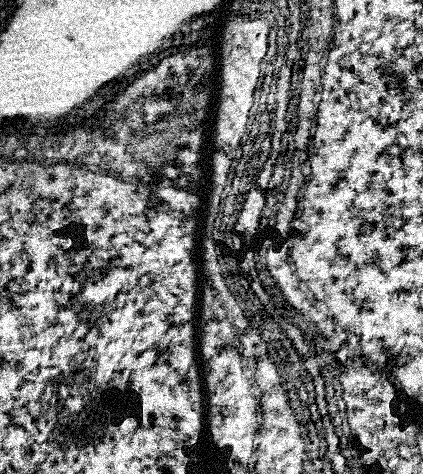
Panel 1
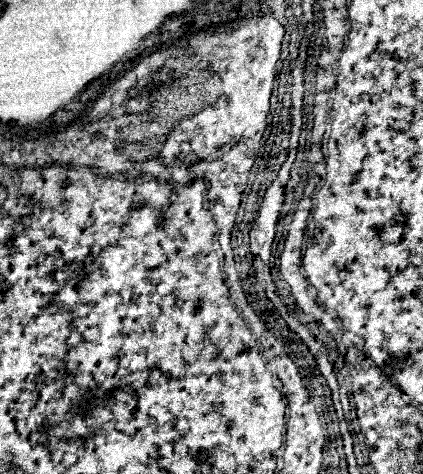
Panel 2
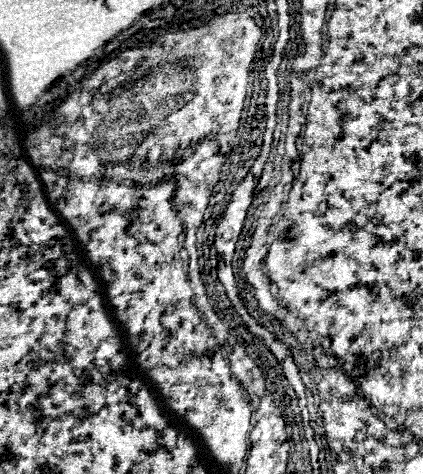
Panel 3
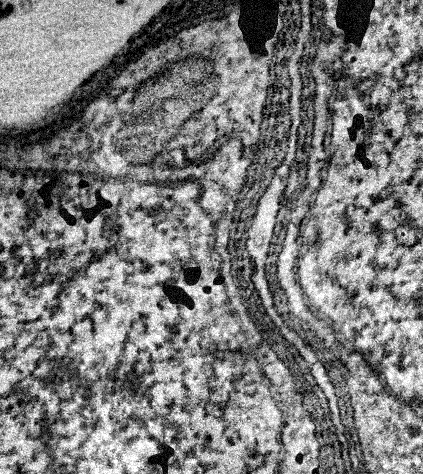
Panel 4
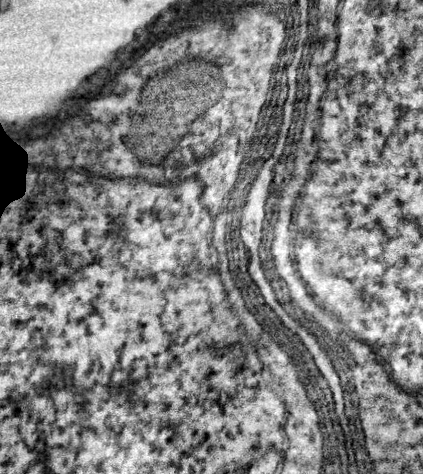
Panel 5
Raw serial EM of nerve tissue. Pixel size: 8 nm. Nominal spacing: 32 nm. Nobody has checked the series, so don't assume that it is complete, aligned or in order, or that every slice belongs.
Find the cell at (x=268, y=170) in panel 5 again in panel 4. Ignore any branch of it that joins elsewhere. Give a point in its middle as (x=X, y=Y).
(x=260, y=233)

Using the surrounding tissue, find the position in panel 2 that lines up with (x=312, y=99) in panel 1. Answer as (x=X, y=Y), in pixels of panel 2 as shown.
(x=328, y=101)

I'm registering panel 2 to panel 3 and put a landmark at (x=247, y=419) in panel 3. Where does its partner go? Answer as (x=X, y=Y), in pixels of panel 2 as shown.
(x=281, y=416)

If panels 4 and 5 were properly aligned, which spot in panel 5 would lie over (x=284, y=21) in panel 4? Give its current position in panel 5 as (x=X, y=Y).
(x=286, y=32)

